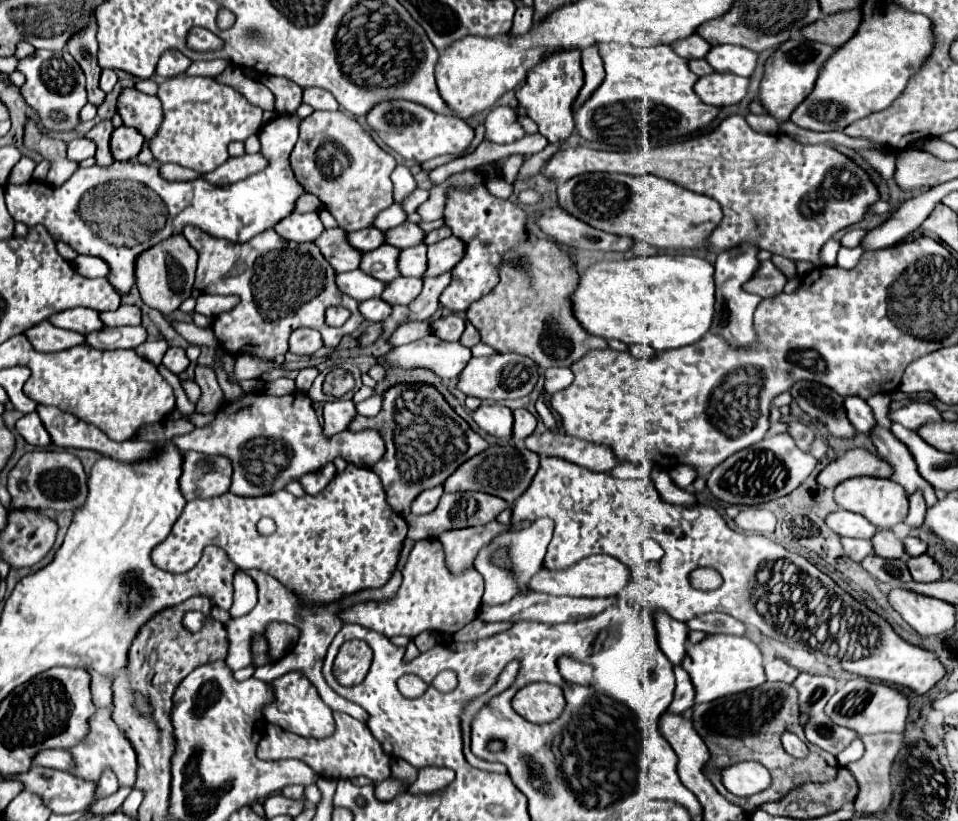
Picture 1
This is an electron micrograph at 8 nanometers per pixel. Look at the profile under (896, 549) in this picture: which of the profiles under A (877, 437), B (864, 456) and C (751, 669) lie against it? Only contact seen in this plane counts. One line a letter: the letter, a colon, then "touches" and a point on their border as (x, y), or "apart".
A: apart
B: apart
C: apart

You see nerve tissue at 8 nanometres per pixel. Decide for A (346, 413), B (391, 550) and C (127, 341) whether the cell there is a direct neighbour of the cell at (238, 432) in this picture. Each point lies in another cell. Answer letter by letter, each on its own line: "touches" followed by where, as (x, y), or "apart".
A: touches (333, 434)
B: touches (255, 496)
C: apart

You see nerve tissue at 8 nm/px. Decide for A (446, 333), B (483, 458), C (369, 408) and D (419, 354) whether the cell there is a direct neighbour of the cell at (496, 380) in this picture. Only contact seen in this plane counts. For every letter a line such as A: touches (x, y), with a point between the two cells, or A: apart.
A: apart
B: apart
C: apart
D: touches (463, 367)

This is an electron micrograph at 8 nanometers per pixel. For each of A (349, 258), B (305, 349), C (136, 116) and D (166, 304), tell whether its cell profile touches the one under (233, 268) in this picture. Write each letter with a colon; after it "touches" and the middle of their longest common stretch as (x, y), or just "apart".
A: touches (325, 257)
B: touches (305, 327)
C: apart
D: touches (197, 257)

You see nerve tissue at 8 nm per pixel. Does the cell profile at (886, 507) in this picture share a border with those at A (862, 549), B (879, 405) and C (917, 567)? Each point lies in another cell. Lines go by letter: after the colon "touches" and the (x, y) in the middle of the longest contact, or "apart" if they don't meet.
A: apart
B: apart
C: apart

